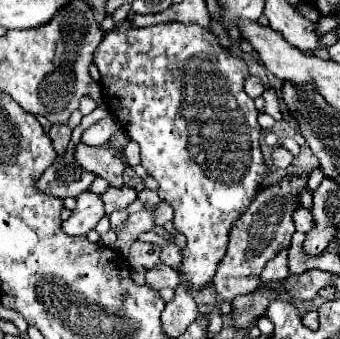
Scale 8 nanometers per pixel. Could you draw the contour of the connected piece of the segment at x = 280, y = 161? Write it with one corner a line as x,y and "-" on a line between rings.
276,147
272,151
272,165
274,165
274,169
286,169
292,163
292,159
294,159
292,153
286,151
284,147

